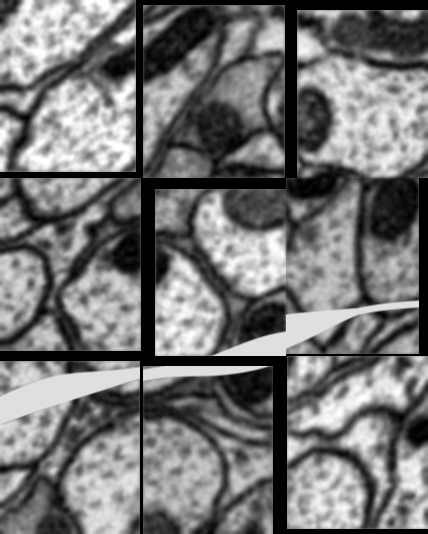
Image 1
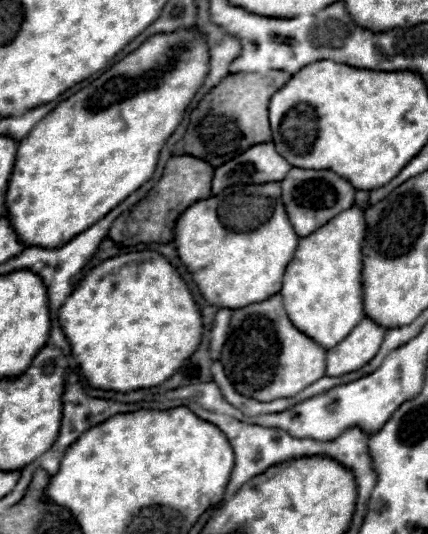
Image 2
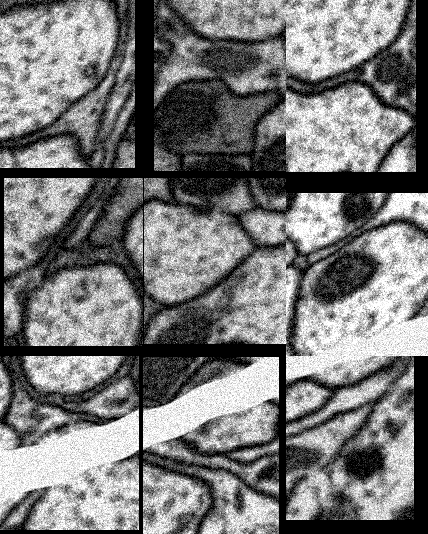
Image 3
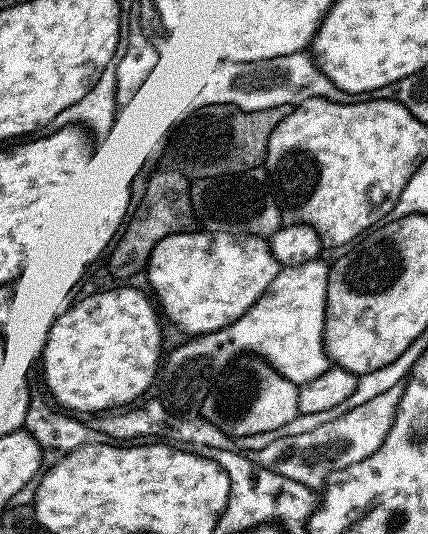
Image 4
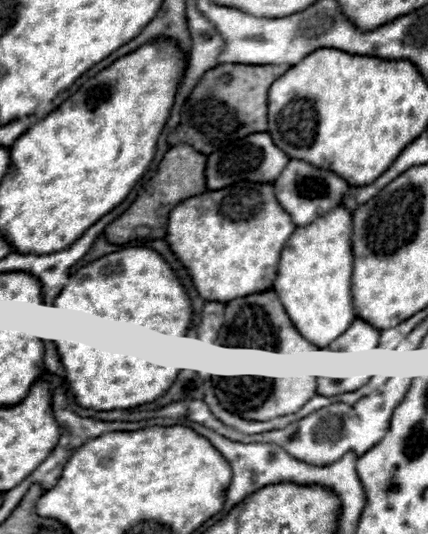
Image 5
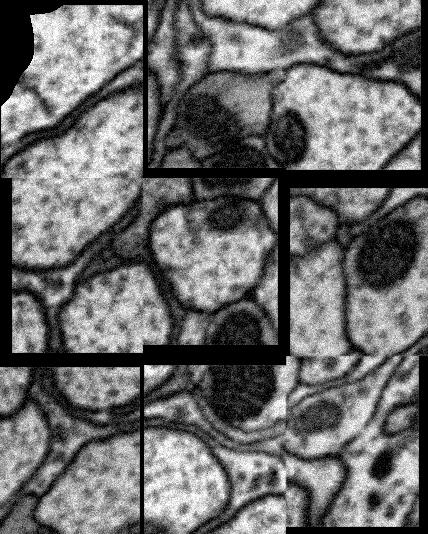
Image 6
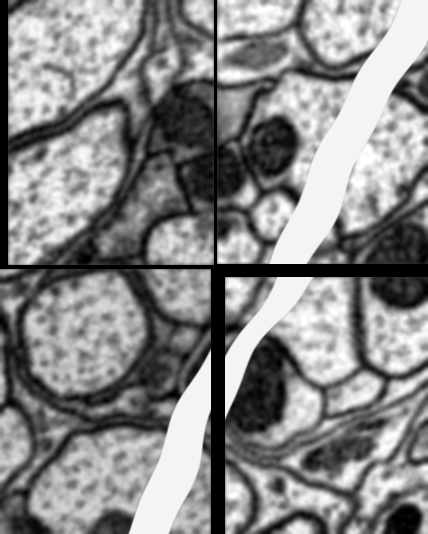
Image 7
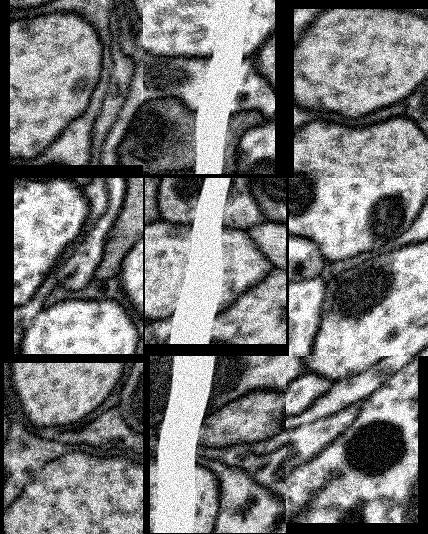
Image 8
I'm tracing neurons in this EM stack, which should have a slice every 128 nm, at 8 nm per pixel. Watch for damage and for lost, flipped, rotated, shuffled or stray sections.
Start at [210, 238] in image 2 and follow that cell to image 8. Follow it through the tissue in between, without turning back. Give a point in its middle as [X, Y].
[160, 269]

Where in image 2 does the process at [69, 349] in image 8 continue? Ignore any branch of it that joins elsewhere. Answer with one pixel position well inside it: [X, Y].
[133, 322]

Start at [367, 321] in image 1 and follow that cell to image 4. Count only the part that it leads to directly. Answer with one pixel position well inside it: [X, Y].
[323, 394]

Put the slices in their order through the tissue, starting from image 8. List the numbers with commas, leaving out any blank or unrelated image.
8, 3, 4, 7, 6, 5, 2, 1

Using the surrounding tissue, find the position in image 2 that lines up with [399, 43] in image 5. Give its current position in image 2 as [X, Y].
[397, 66]

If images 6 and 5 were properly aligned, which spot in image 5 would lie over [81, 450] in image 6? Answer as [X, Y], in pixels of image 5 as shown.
[83, 451]

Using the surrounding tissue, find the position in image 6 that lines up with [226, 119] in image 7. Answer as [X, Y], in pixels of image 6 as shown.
[242, 118]

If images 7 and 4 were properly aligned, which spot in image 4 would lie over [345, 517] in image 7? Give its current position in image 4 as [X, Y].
[332, 507]

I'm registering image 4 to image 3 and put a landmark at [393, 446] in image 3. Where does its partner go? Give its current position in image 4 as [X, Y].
[409, 443]

